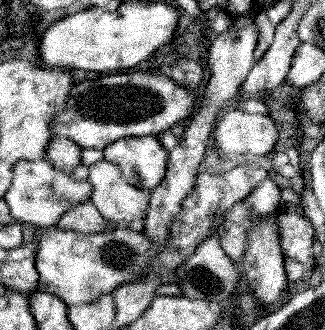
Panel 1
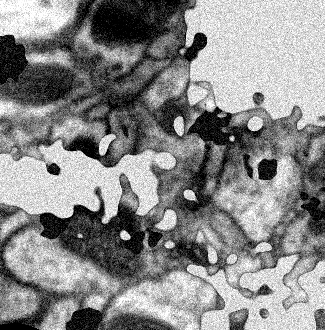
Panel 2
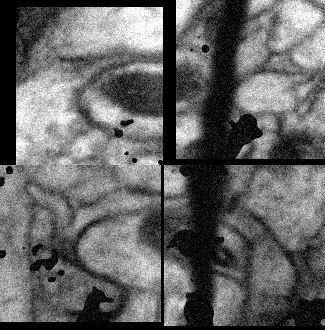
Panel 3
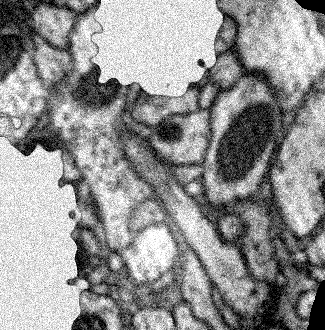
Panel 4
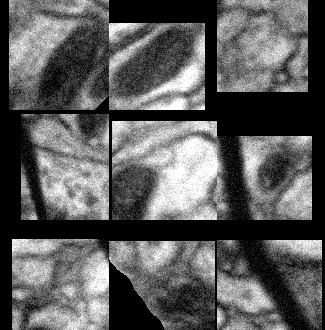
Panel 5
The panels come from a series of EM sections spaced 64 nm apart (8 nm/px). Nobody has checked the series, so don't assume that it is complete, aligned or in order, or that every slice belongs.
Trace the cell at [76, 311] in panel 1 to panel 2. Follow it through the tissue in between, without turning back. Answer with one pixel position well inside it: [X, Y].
[59, 324]

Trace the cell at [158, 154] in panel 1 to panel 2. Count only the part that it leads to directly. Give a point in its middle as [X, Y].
[82, 143]

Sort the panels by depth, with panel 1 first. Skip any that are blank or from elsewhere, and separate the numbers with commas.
1, 4, 5, 3, 2

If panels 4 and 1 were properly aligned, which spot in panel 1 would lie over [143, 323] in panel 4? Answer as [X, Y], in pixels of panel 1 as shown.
[316, 113]

